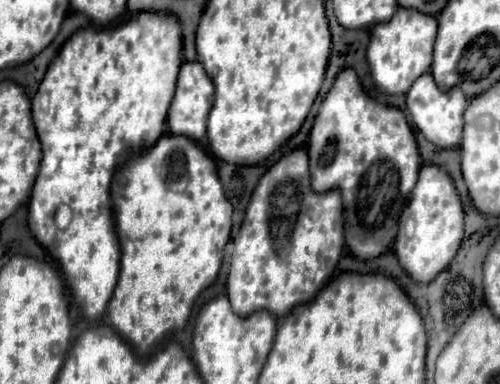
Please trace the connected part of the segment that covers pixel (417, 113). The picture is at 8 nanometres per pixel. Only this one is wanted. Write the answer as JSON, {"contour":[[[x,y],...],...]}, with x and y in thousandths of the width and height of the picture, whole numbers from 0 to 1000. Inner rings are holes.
{"contour":[[[858,188],[838,198],[838,208],[830,208],[830,219],[814,240],[814,281],[830,328],[846,344],[846,354],[858,370],[866,370],[878,385],[910,385],[922,375],[930,276],[934,276],[934,250],[922,240],[922,229],[902,229],[886,240],[878,219],[870,219]]]}

